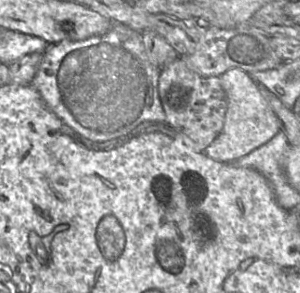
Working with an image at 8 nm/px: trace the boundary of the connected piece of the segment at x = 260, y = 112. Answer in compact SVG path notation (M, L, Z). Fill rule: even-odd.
M232 68L219 78L228 101L224 126L203 153L213 160L232 163L270 141L279 133L280 121L248 73Z

